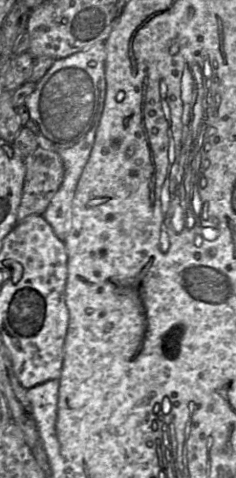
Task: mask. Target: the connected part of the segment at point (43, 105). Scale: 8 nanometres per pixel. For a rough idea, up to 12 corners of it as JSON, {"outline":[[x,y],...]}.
{"outline":[[105,43],[56,59],[25,101],[63,182],[42,216],[64,242],[106,98]]}

